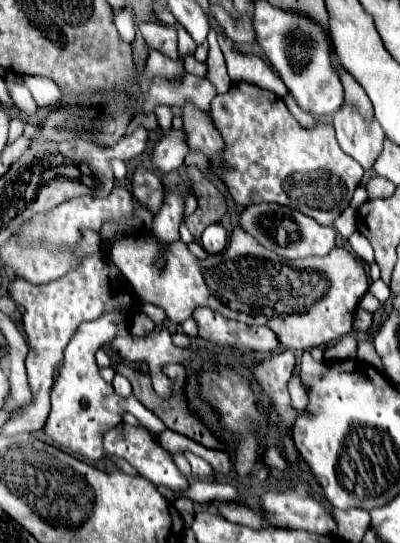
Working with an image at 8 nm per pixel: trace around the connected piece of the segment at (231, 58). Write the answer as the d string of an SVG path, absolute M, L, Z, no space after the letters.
M218 25L215 26L215 30L226 60L228 74L233 82L250 82L274 92L279 97L288 93L286 86L269 64L253 54L235 52L233 45L229 45L233 42L224 37Z

